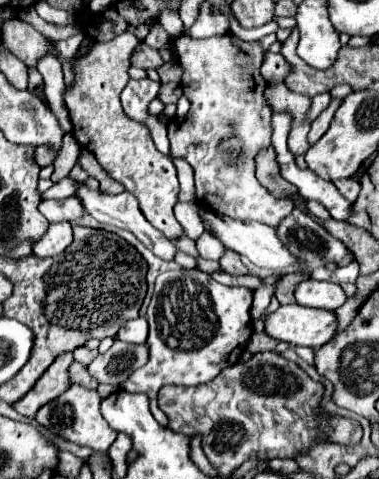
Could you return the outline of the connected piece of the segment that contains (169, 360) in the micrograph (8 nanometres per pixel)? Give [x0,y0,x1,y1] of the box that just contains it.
[121,270,253,425]

